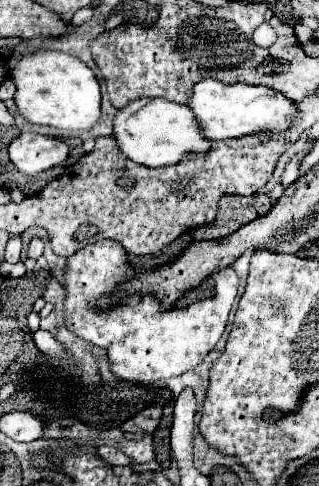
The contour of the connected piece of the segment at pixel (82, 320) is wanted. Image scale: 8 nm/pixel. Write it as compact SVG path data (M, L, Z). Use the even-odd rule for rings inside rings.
M100 240L66 258L68 296L64 310L68 318L68 330L100 348L106 348L112 372L124 380L148 384L196 368L218 344L226 328L226 320L238 292L236 272L232 268L214 272L214 296L190 304L184 310L176 308L176 312L160 312L160 304L156 304L156 300L150 296L136 296L136 300L128 300L128 304L122 304L120 308L96 312L94 300L108 292L116 292L116 284L120 284L124 276L132 276L132 272L134 268L126 262L124 248L114 240Z

